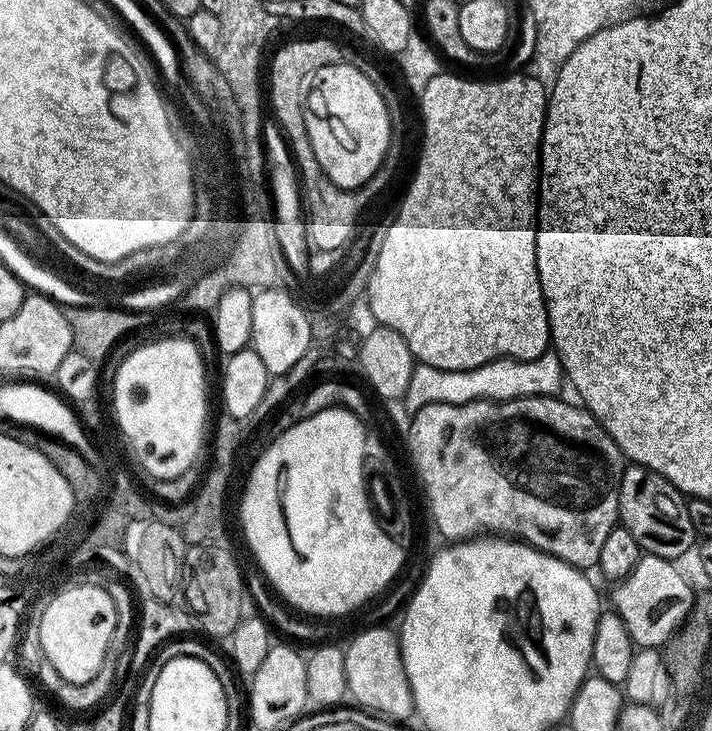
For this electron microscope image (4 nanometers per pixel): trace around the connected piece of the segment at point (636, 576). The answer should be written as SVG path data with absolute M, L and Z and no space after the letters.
M641 555L640 561L613 588L611 607L626 622L633 645L641 648L663 649L668 641L684 627L692 611L694 591L689 578L678 575L673 561L661 556Z

